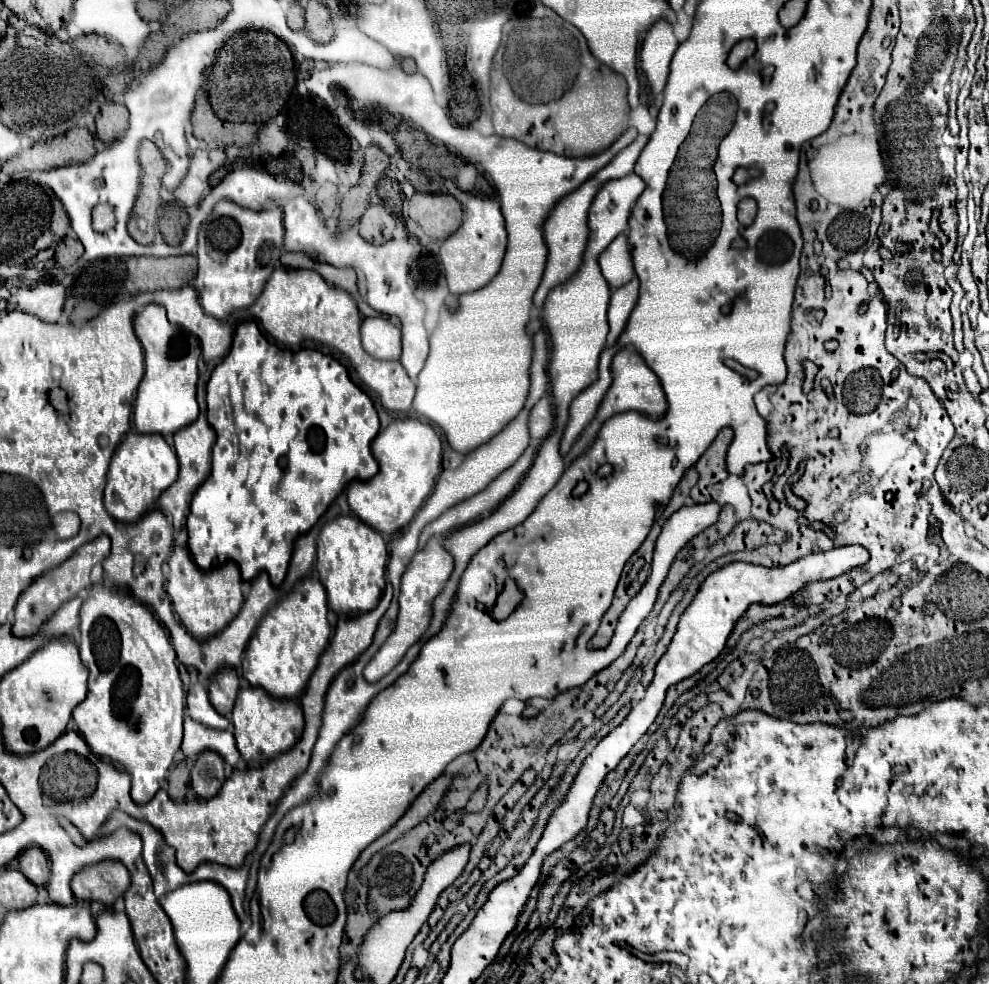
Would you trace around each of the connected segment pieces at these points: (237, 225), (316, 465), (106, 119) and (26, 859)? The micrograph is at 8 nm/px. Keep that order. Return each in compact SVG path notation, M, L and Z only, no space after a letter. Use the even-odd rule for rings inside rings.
M222 200L204 220L198 234L198 274L194 286L202 310L208 316L226 322L234 310L252 306L278 266L282 240L284 224L278 204L272 204L270 210L254 212Z
M242 322L234 334L234 342L226 358L214 368L210 382L206 386L206 402L208 402L208 424L216 432L216 444L214 444L214 454L212 454L212 472L208 480L198 488L194 494L192 506L190 506L190 516L188 516L188 550L194 562L198 564L200 570L214 570L226 562L234 562L240 572L242 580L252 580L260 572L266 572L270 576L270 582L278 588L286 576L288 562L292 556L292 548L298 536L308 532L318 518L328 510L328 506L344 492L346 484L352 480L370 480L378 472L378 464L370 452L370 444L376 438L380 430L380 420L376 414L376 408L372 400L348 378L346 368L336 362L334 358L318 352L318 350L300 350L292 354L290 350L282 350L276 344L268 342L268 338L260 332L256 322Z
M104 102L96 116L96 136L104 144L118 140L128 128L128 110L118 102Z
M30 848L26 850L20 858L20 870L22 874L34 884L34 886L46 886L50 878L50 868L48 868L48 858L40 848Z

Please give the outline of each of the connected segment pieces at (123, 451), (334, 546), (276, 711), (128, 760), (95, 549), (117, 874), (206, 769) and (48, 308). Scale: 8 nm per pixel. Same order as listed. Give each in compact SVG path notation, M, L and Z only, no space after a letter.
M128 432L116 448L108 470L108 484L104 492L104 504L108 514L122 524L138 522L146 512L154 508L160 494L174 484L176 476L178 458L160 434Z
M338 516L324 524L318 536L318 558L316 570L318 578L328 594L328 606L338 616L370 612L376 608L384 582L384 570L388 562L386 542L380 532L374 532L368 524L362 524L356 516Z
M262 688L240 690L232 710L236 748L246 764L266 764L268 760L288 752L304 730L302 708L294 700L274 700Z
M110 584L90 586L90 596L80 608L80 632L80 660L88 668L90 676L86 700L74 708L72 718L92 754L122 764L132 780L132 800L136 804L146 804L160 790L160 780L166 776L182 744L186 696L178 676L176 652L172 650L164 628L152 616L152 612L134 596L112 588Z
M98 536L96 540L80 546L76 550L76 554L66 560L64 564L60 564L58 568L46 572L44 576L36 578L30 588L20 596L18 604L16 604L16 622L12 626L12 634L18 636L18 638L28 638L28 636L34 636L38 634L40 626L68 600L76 598L78 592L82 588L88 588L90 586L90 570L94 564L100 564L106 556L110 554L110 538L108 536Z
M104 860L78 872L72 880L72 892L78 900L100 902L112 908L114 902L128 890L130 874L122 862Z
M202 752L190 772L190 786L200 800L210 800L226 780L224 762L214 752Z
M38 282L36 288L16 288L14 302L18 310L38 316L46 322L58 322L68 288L58 282Z

